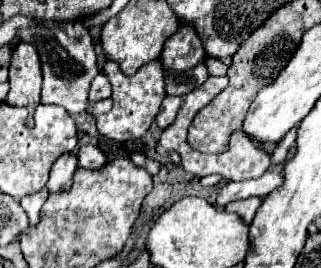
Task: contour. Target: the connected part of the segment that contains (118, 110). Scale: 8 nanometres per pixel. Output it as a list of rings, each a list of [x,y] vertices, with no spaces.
[[[106,61],[106,63],[104,63],[104,73],[106,73],[106,77],[108,77],[110,83],[112,83],[114,107],[112,107],[108,113],[96,117],[98,133],[104,135],[104,137],[108,137],[108,139],[112,139],[112,141],[118,141],[118,143],[132,141],[132,139],[140,139],[140,137],[148,131],[150,123],[154,121],[154,117],[156,117],[156,113],[158,113],[158,109],[160,109],[160,105],[162,105],[162,99],[166,97],[162,67],[160,67],[160,97],[140,97],[140,95],[138,95],[138,93],[140,93],[140,77],[138,77],[138,73],[126,77],[126,75],[118,69],[118,65],[112,63],[112,61]]]

